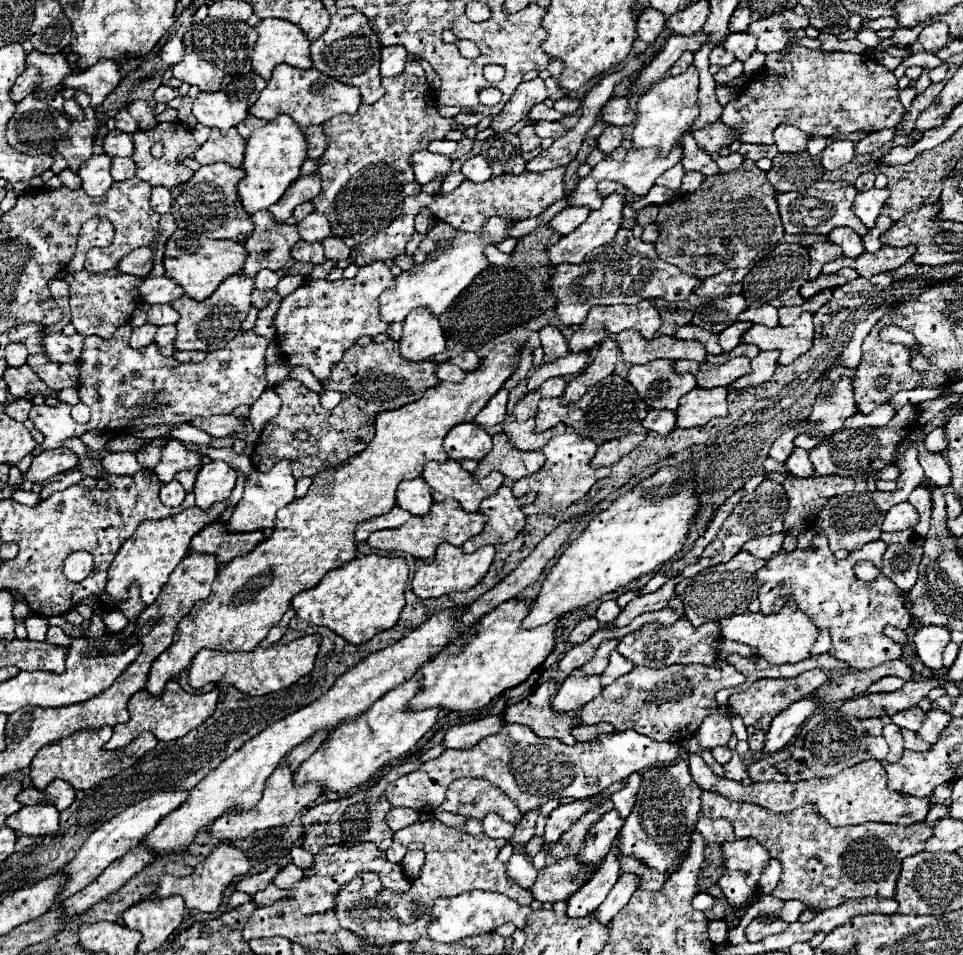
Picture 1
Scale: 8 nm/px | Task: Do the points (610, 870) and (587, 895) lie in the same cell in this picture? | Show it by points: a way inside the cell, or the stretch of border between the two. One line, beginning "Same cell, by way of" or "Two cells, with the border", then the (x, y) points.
Same cell, by way of (596, 881)

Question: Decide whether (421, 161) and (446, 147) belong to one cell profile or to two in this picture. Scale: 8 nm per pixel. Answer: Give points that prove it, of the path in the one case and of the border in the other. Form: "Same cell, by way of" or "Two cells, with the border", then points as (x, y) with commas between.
Two cells, with the border (427, 149), (433, 153), (445, 154), (446, 156), (450, 156)

